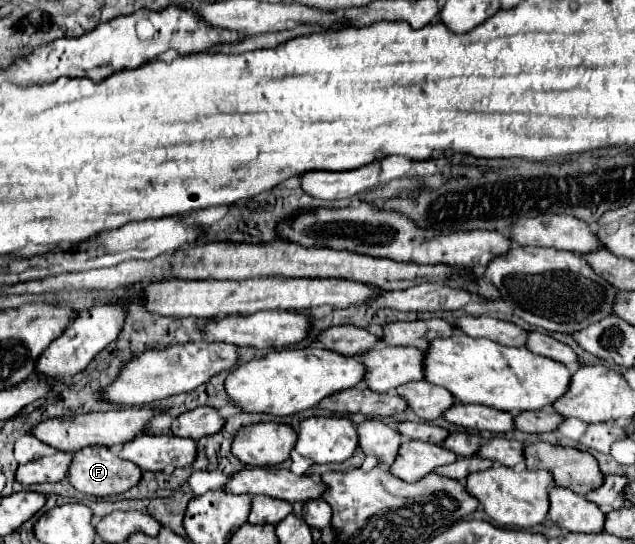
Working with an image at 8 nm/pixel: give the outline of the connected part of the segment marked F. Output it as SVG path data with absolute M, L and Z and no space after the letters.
M95 445L95 447L79 449L73 453L73 461L67 471L67 479L69 479L71 487L75 487L81 493L87 493L93 497L109 497L109 495L125 493L127 489L137 485L141 479L141 469L131 461L115 457L115 453L111 449Z

